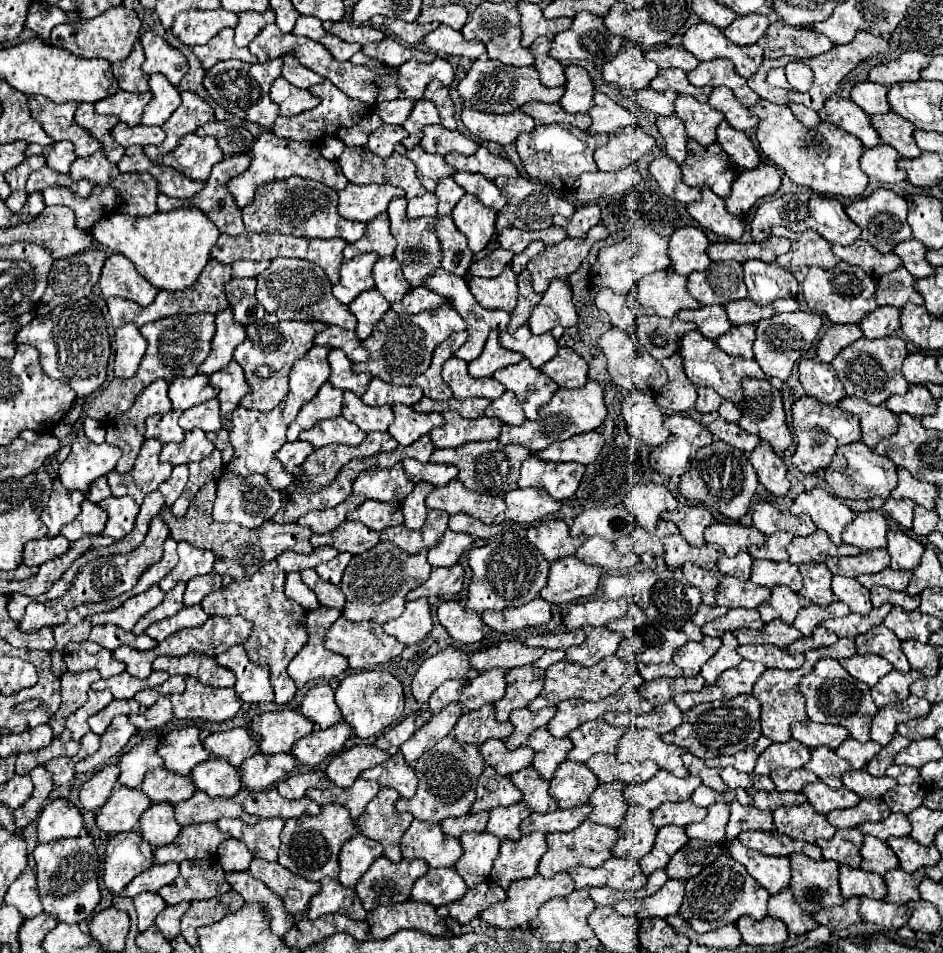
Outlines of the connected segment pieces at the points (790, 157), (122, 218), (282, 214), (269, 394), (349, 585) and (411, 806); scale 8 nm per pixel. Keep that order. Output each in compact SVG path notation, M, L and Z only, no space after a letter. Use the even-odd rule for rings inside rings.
M759 100L751 108L751 112L759 118L757 142L761 152L795 184L811 188L825 196L859 198L865 192L869 178L859 168L863 144L855 136L829 122L821 122L819 126L807 130L785 104Z
M179 208L179 210L171 210L167 214L155 212L151 216L139 216L139 218L133 218L133 216L127 216L127 214L113 214L113 216L99 220L91 228L91 232L93 232L93 238L99 244L103 244L107 250L127 256L135 264L137 272L143 278L147 278L153 286L157 286L161 290L173 290L173 292L185 290L185 288L195 284L201 270L205 268L205 264L211 258L211 248L215 246L219 234L221 234L217 230L217 226L211 220L207 220L201 210L195 210L195 208Z
M299 176L259 186L255 192L255 202L243 208L243 222L247 230L255 232L281 232L305 238L343 238L347 242L357 242L363 238L367 228L365 222L351 222L337 214L337 192L333 188ZM305 204L311 206L311 212L303 212Z
M267 314L259 322L251 322L247 330L247 338L235 348L233 360L241 364L245 370L247 384L251 386L253 394L245 396L241 400L241 406L251 408L251 410L271 410L275 408L287 394L287 378L289 370L295 364L295 360L303 358L311 346L313 338L323 332L327 326L321 322L287 322L287 320L277 320L273 314ZM261 368L267 368L269 372L261 374Z
M379 542L375 548L367 550L367 554L353 556L343 574L341 592L347 598L343 618L351 622L373 620L377 624L385 624L387 620L399 618L405 610L407 592L427 582L429 572L431 566L427 562L427 550L419 554L407 554L391 542Z
M451 734L445 736L439 744L435 744L431 750L427 750L415 764L415 774L419 778L417 794L409 800L399 798L397 800L397 812L399 814L413 814L417 820L427 820L439 824L445 818L465 816L475 802L475 788L477 778L485 770L483 758L479 754L479 748L473 744L459 744Z

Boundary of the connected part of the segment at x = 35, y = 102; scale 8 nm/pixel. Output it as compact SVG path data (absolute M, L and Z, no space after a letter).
M29 96L29 110L31 116L55 142L57 140L73 142L77 156L91 156L101 148L101 144L93 136L89 136L87 130L75 124L73 114L77 110L77 102L55 104L43 96Z

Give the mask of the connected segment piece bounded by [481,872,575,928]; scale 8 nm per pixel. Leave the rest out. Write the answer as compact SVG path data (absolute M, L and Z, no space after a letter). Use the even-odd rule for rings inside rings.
M559 872L553 878L543 878L537 874L537 876L527 878L527 880L515 880L507 890L507 900L503 904L489 906L487 910L483 910L481 918L487 924L497 926L497 928L519 928L519 926L529 924L537 916L537 910L541 904L545 904L547 900L557 898L557 896L569 896L573 890L575 890L573 878L567 872Z

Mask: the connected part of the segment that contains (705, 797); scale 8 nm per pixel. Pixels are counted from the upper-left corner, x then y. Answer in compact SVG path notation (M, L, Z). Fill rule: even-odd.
M699 786L693 794L691 794L691 802L697 804L697 806L709 806L709 804L715 804L715 802L729 802L727 794L719 794L707 786Z

